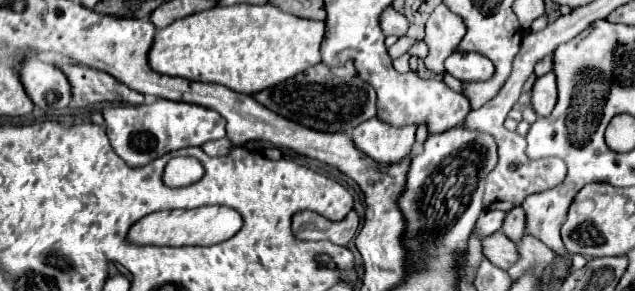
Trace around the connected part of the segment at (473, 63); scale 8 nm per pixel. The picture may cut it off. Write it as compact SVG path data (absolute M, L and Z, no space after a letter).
M452 52L446 62L446 72L460 82L482 82L494 74L494 64L476 52Z

